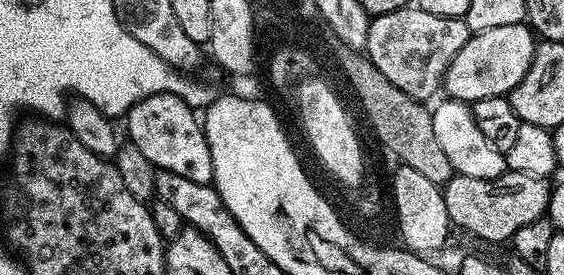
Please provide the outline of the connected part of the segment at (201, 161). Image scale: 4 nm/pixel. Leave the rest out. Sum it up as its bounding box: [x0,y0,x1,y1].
[126,90,214,183]

